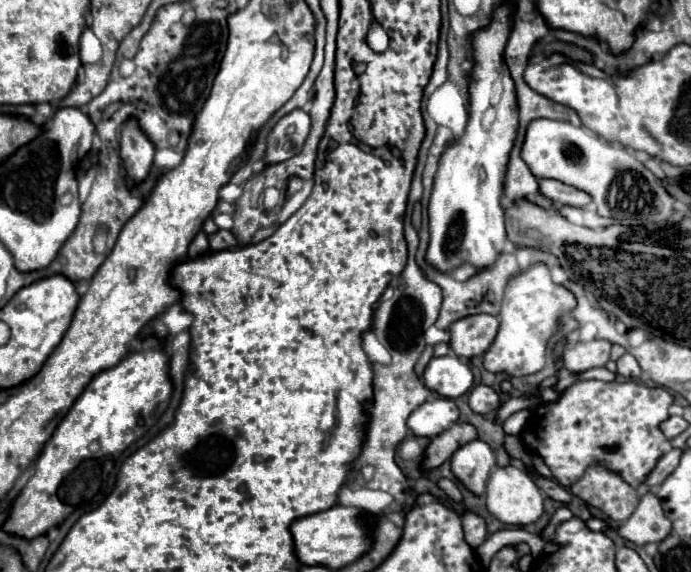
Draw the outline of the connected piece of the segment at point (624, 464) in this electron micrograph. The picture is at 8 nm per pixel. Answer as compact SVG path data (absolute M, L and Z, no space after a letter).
M579 380L553 404L537 406L521 438L529 448L535 448L551 468L555 480L569 488L593 462L603 462L615 470L627 484L637 488L661 458L659 424L669 418L673 396L657 386L649 388L637 382L601 382Z

